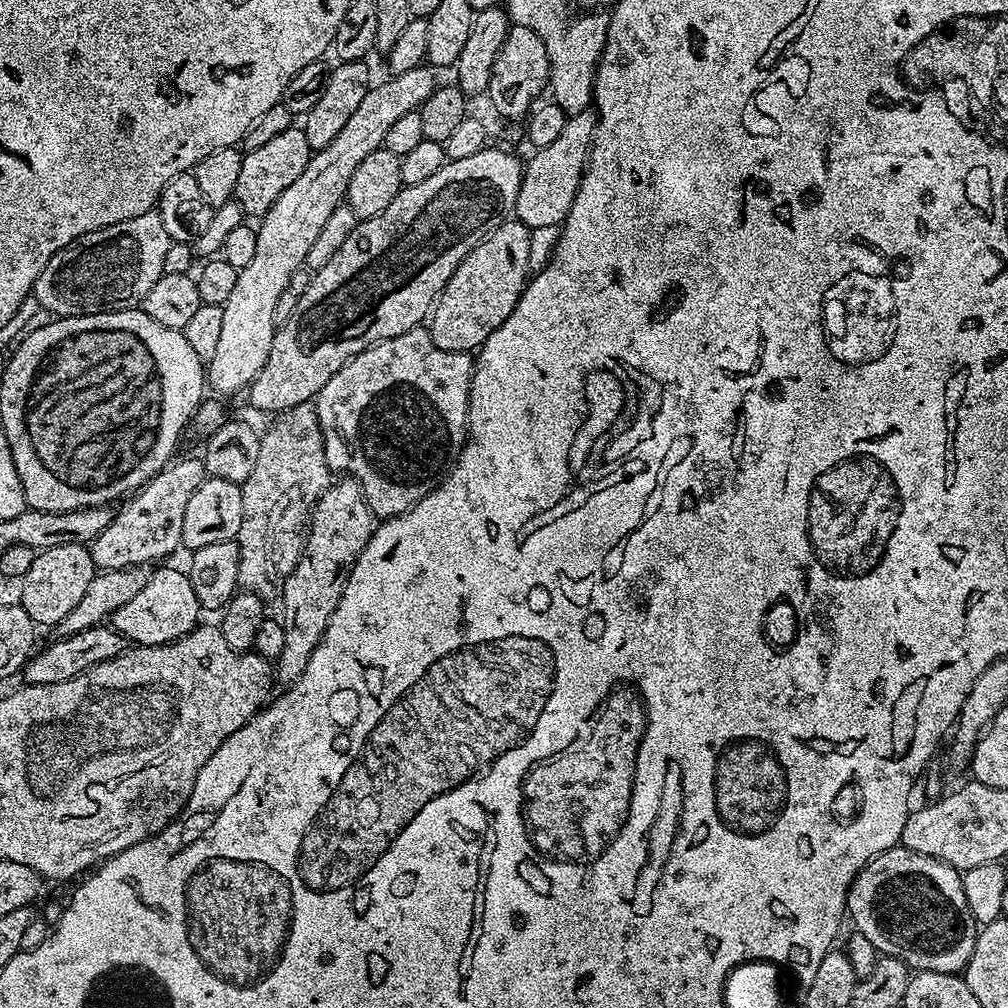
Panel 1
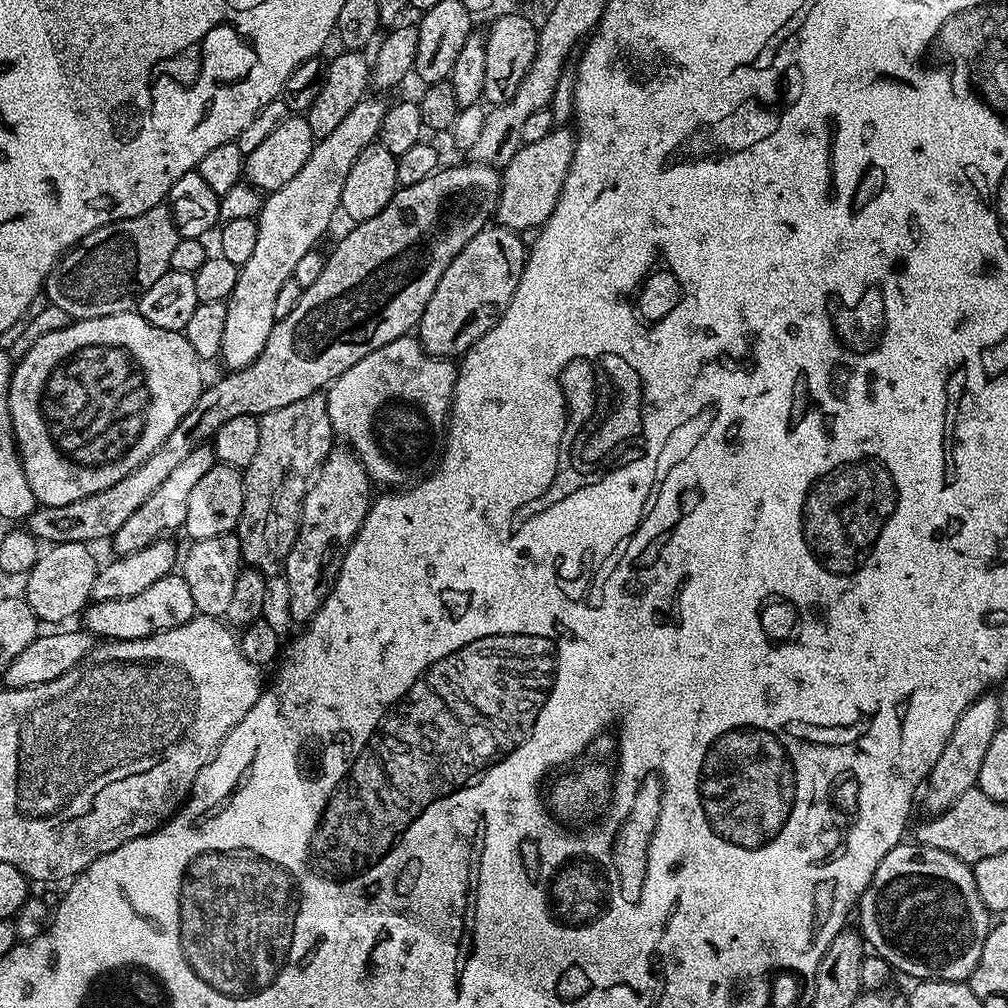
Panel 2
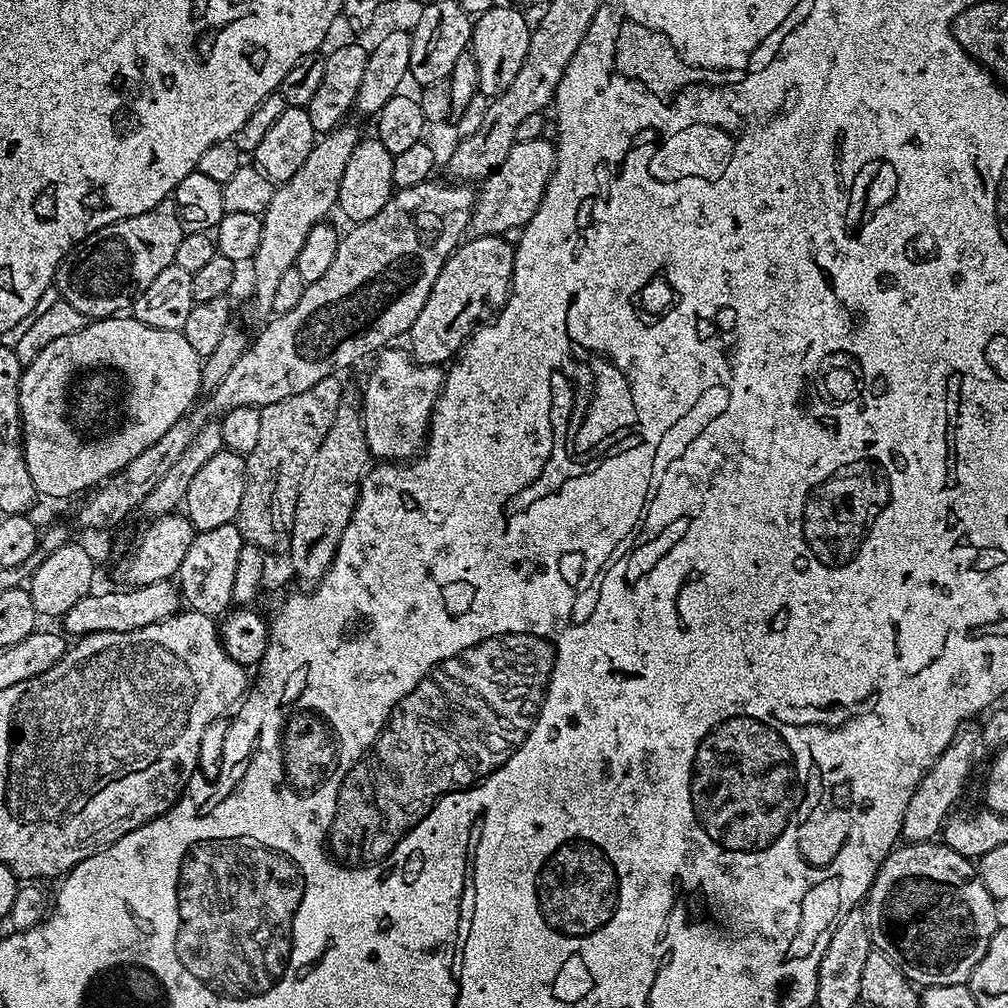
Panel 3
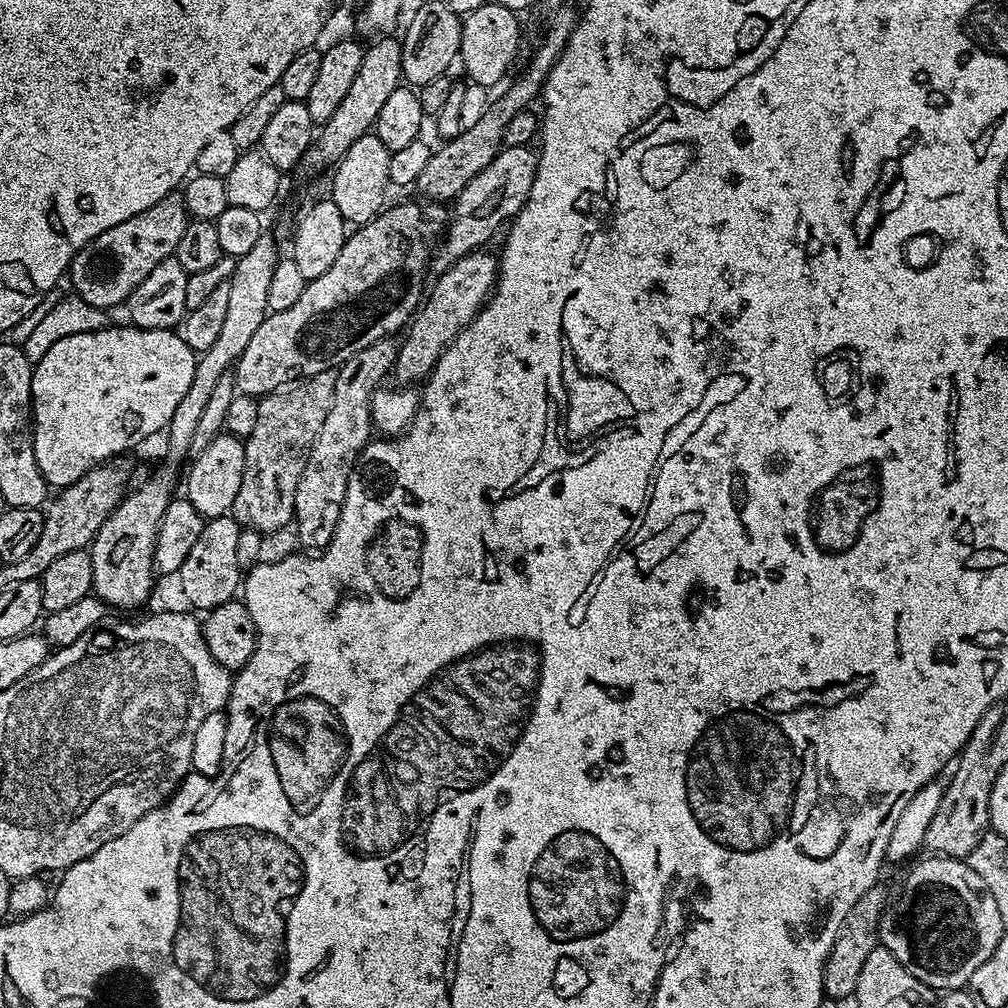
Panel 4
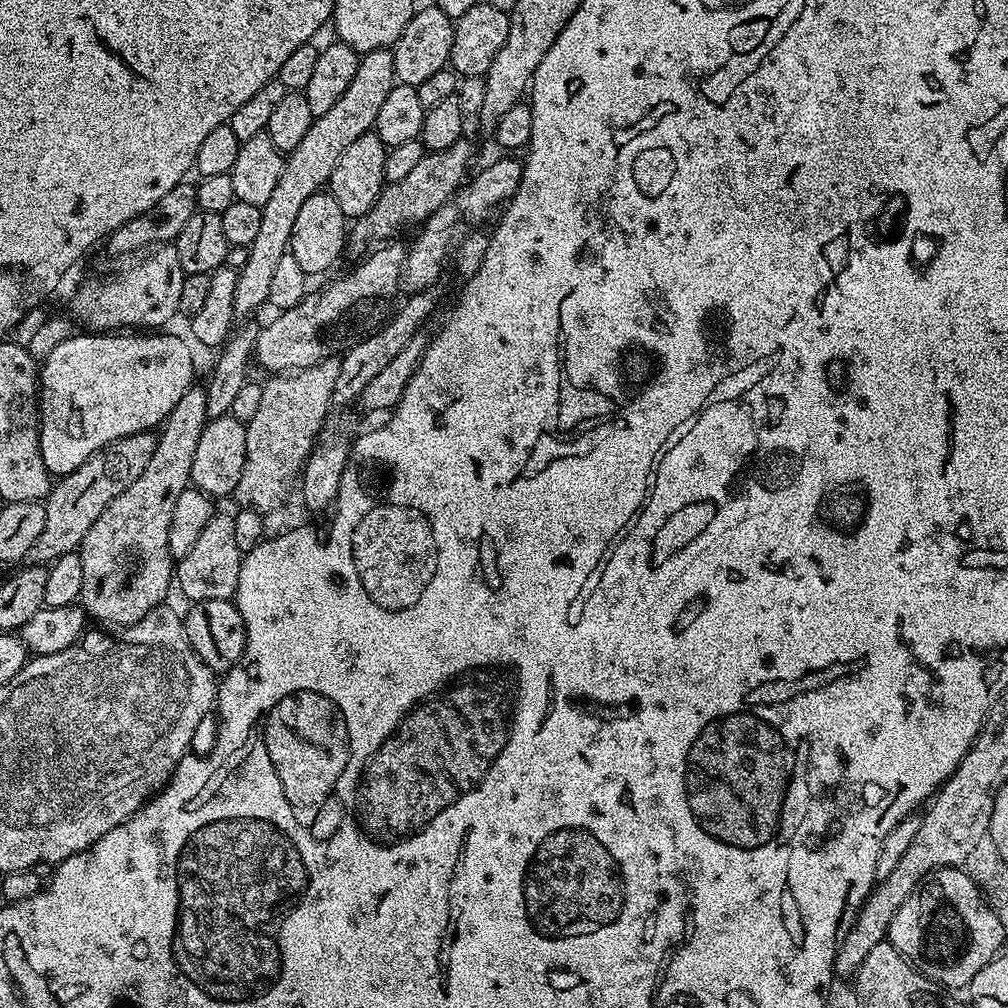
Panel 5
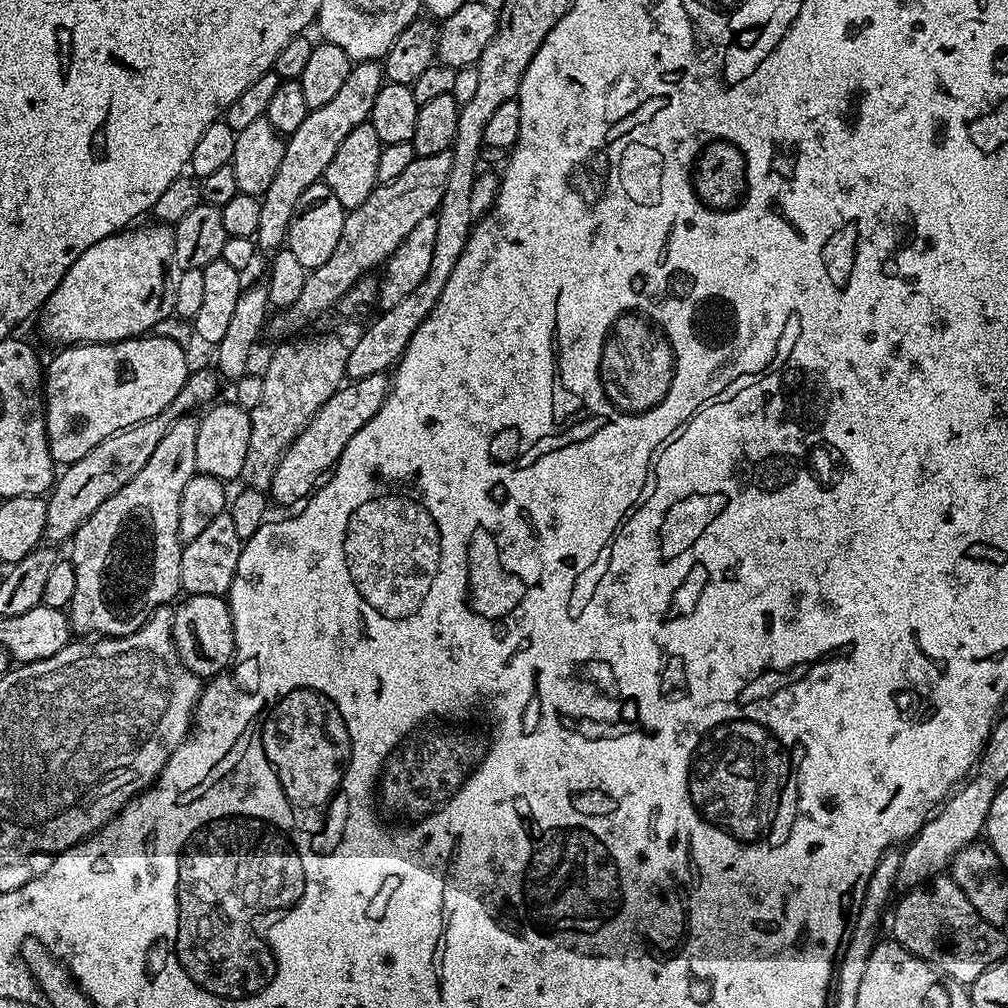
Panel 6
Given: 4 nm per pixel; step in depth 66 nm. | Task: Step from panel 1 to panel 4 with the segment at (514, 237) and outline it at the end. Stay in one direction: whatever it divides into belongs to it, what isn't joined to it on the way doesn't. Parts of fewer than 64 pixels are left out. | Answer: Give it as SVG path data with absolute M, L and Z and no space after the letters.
M477 250L469 256L463 256L454 266L435 277L432 297L425 299L416 309L416 315L407 325L408 337L402 340L400 352L394 365L395 383L400 386L412 386L423 381L432 373L438 358L454 342L454 338L480 313L490 289L493 287L498 271L498 260L488 250Z

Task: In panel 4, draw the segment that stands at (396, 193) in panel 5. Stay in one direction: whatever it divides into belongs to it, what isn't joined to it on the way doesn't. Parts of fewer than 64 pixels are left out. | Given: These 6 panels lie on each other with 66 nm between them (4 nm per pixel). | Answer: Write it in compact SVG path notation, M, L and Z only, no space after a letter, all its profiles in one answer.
M567 6L555 9L551 15L552 25L545 30L544 37L541 38L540 45L537 46L536 53L532 56L532 61L529 62L524 73L497 100L495 97L491 101L486 114L482 114L482 122L477 122L476 125L470 126L467 130L460 131L453 140L443 141L439 145L441 148L437 147L433 151L430 162L426 162L425 169L422 170L422 174L418 174L414 185L415 191L420 191L424 195L421 197L425 201L455 201L456 195L464 189L466 182L470 182L470 178L482 174L482 170L486 170L486 166L490 166L490 162L494 162L494 158L500 153L504 144L506 122L510 122L510 118L514 118L514 114L525 111L531 105L528 103L535 96L537 99L541 95L544 79L548 77L552 63L562 54L570 34L576 28L578 19L577 9L567 8Z

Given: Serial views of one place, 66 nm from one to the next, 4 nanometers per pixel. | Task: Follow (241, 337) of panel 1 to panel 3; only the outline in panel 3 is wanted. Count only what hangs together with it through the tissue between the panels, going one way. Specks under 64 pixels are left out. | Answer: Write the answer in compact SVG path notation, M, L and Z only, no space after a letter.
M341 126L332 132L323 133L317 139L310 158L302 162L302 170L294 174L273 191L270 206L262 214L262 242L258 242L256 256L250 261L252 269L251 299L256 299L256 308L266 314L272 312L274 289L286 270L295 265L298 250L306 244L306 234L315 224L321 223L328 211L337 207L338 190L342 186L342 173L346 171L346 161L354 154L354 146L362 139L349 126Z

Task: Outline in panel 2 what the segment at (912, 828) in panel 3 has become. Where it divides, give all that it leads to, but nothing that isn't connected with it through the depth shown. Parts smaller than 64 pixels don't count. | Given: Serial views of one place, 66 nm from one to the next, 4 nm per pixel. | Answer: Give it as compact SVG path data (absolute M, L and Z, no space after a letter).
M996 694L979 696L974 703L966 706L966 710L962 710L962 718L954 722L954 734L950 734L946 750L942 750L938 762L934 762L922 792L922 800L924 796L924 804L929 808L929 813L946 811L954 806L954 802L958 802L958 798L962 798L962 794L966 794L966 790L977 787L982 758L986 758L986 750L990 750L990 742L994 742L994 734L1001 726L999 698Z

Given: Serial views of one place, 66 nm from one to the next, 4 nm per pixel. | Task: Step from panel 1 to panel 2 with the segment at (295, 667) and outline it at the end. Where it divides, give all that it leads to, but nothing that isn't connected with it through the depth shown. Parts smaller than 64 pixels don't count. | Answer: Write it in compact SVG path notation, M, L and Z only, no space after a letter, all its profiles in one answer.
M333 447L328 453L314 477L314 483L304 495L300 529L282 565L284 580L288 583L288 612L300 626L307 625L314 618L330 594L346 558L346 550L350 550L366 514L372 508L373 481L369 480L351 447L343 447Z

